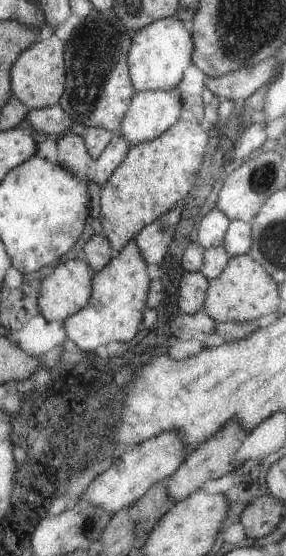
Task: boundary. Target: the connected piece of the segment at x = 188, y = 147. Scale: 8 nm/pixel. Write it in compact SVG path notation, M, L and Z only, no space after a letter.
M178 118L160 136L131 146L112 174L101 185L99 216L102 235L110 246L120 252L122 247L149 222L162 216L190 192L209 135L196 121Z

